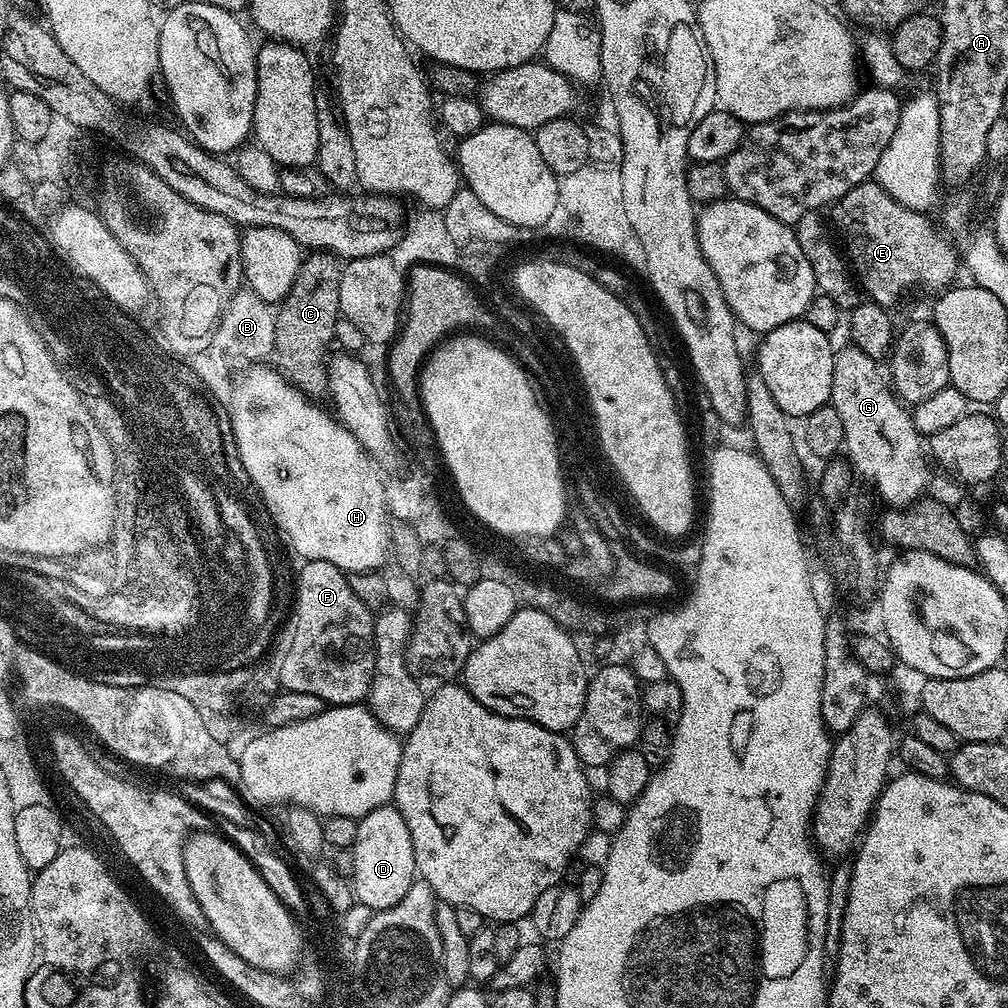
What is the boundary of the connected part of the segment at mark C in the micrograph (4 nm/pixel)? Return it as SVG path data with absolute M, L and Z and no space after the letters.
M316 250L305 255L300 269L289 288L279 301L276 313L276 348L281 370L293 384L306 394L328 392L326 355L328 343L335 341L334 326L340 315L338 286L340 285L341 261L327 250Z

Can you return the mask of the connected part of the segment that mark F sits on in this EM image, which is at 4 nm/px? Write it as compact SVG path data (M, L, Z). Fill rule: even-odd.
M309 560L303 567L296 586L294 582L294 596L300 599L300 605L291 606L288 621L285 622L284 629L279 629L274 640L276 668L280 671L279 687L285 692L315 694L328 706L367 701L376 661L376 647L372 637L374 614L366 606L362 606L358 594L350 590L348 576L338 566L321 560Z

